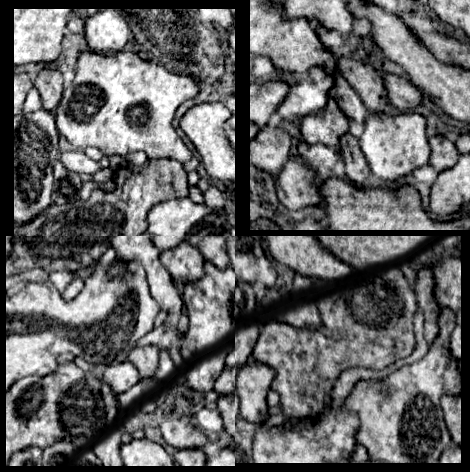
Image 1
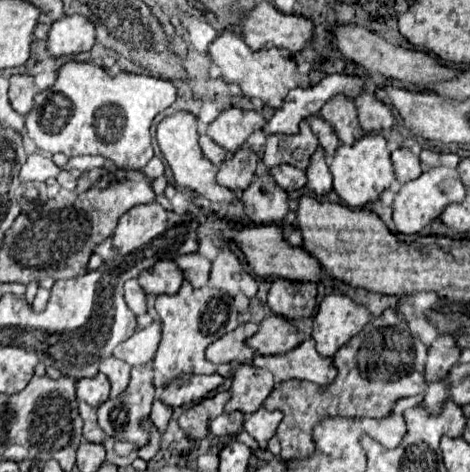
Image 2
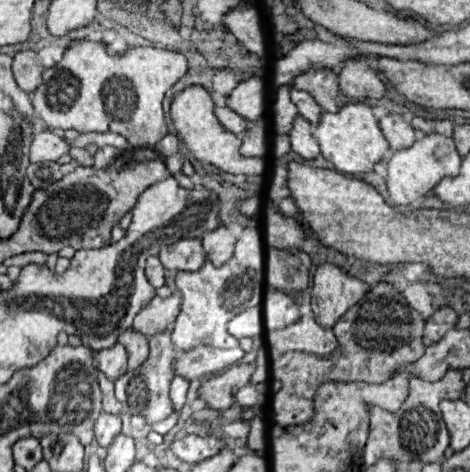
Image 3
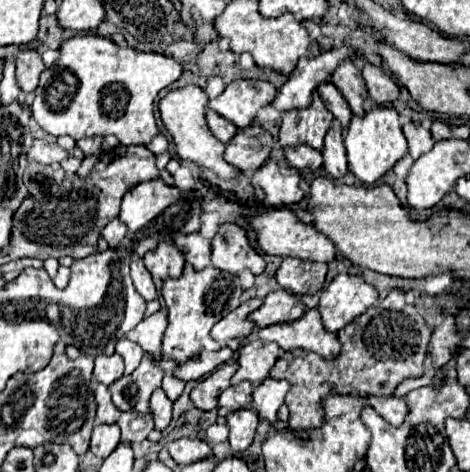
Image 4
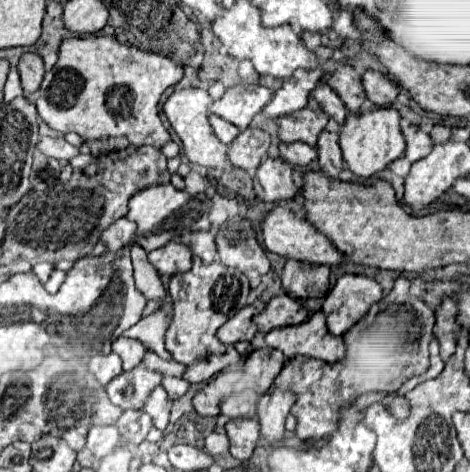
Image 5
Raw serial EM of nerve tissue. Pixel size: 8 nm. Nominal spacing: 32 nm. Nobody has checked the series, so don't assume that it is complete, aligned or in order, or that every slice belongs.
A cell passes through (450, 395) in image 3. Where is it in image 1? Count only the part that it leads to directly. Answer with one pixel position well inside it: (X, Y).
(408, 428)

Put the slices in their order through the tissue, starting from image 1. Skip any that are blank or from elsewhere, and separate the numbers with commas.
1, 5, 4, 2, 3

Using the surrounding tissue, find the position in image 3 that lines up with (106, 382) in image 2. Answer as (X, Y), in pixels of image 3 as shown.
(124, 353)

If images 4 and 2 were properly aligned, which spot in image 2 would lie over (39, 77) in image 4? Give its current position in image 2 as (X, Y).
(33, 98)

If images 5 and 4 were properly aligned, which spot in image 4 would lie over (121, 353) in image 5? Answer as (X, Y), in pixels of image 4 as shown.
(123, 354)

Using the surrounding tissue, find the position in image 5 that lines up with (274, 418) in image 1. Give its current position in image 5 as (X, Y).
(292, 441)

